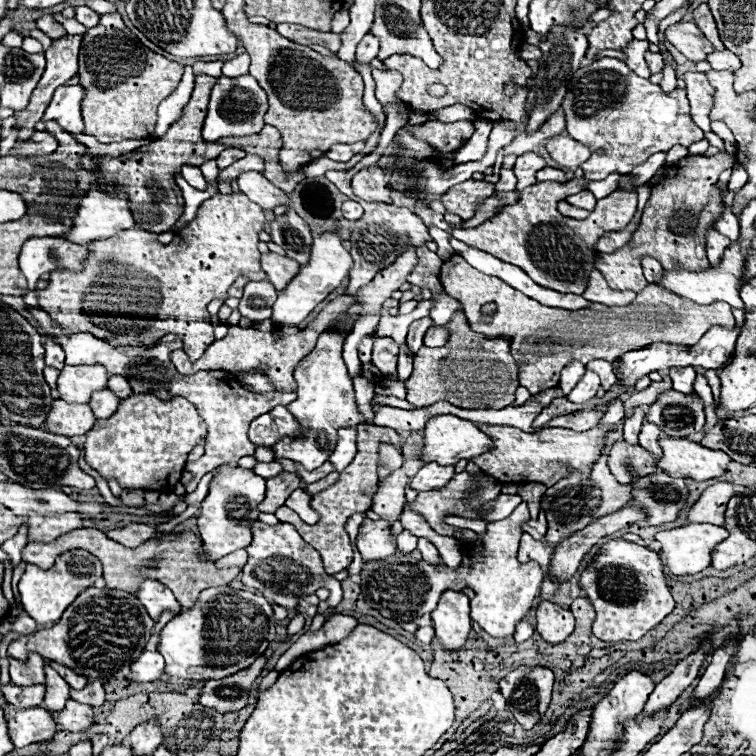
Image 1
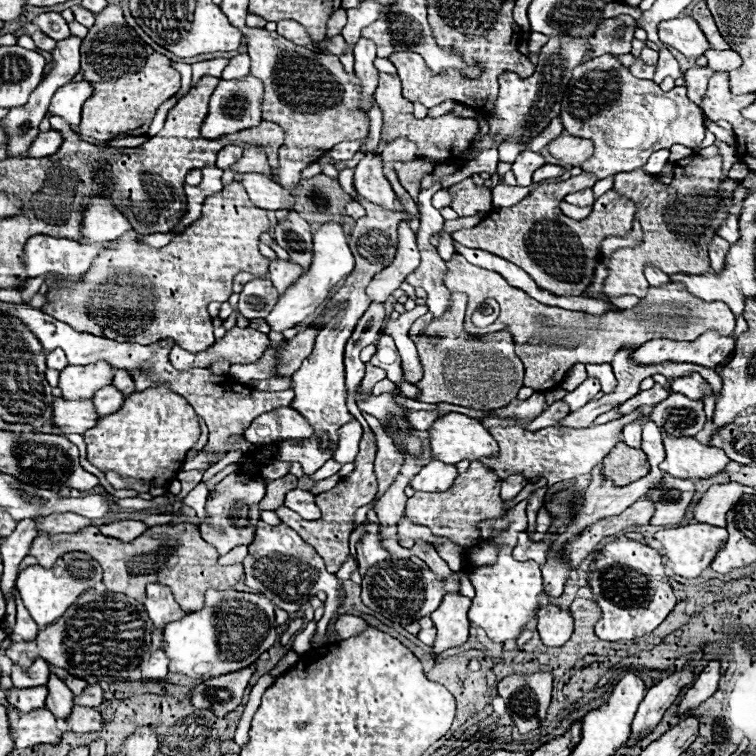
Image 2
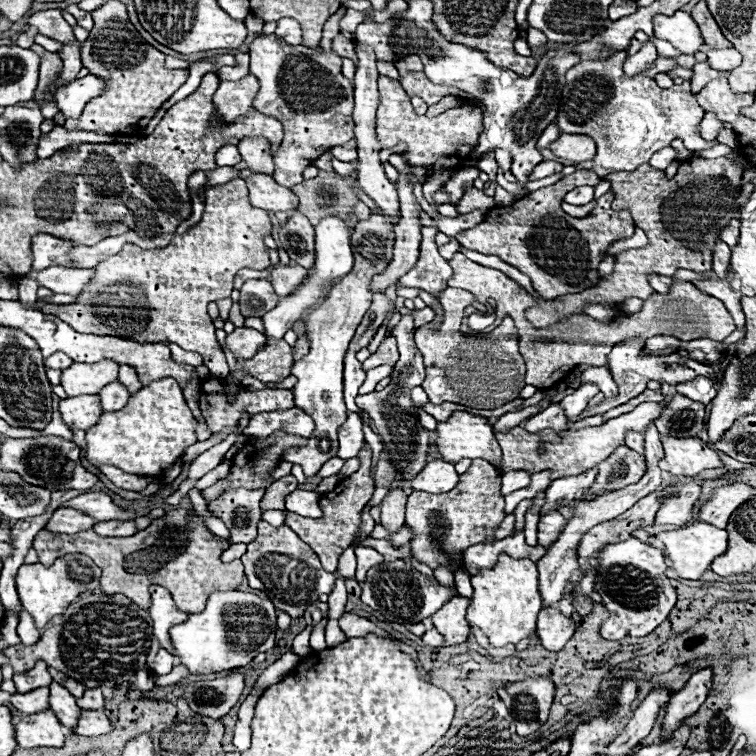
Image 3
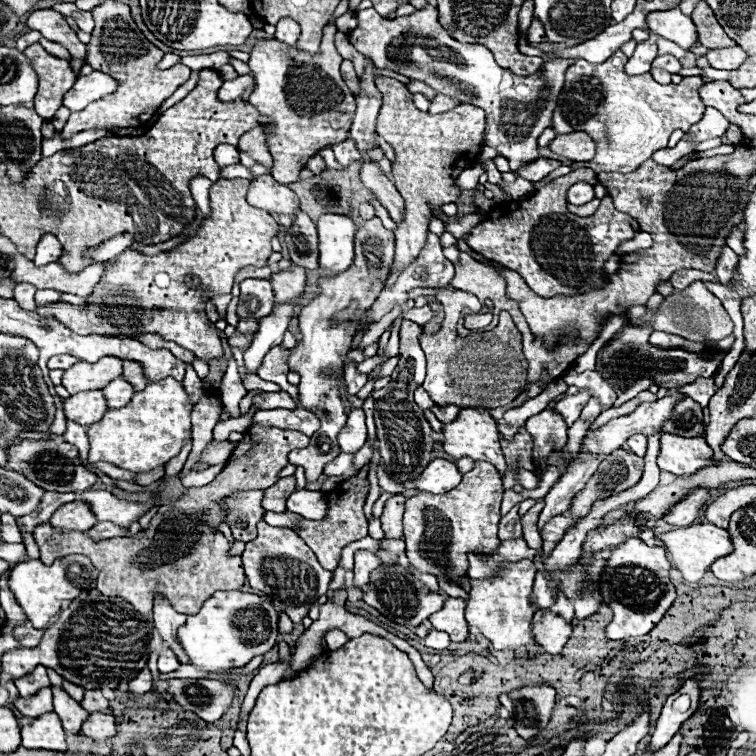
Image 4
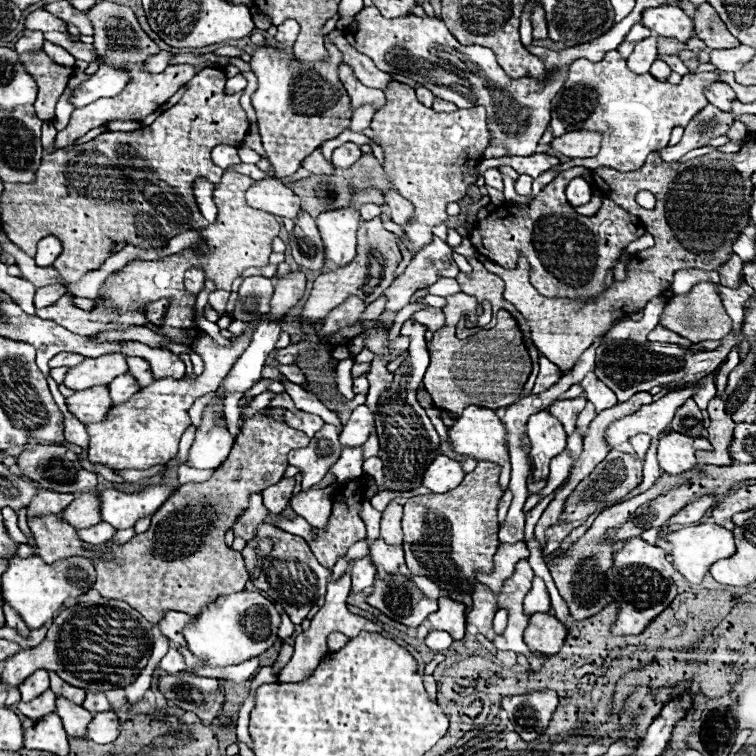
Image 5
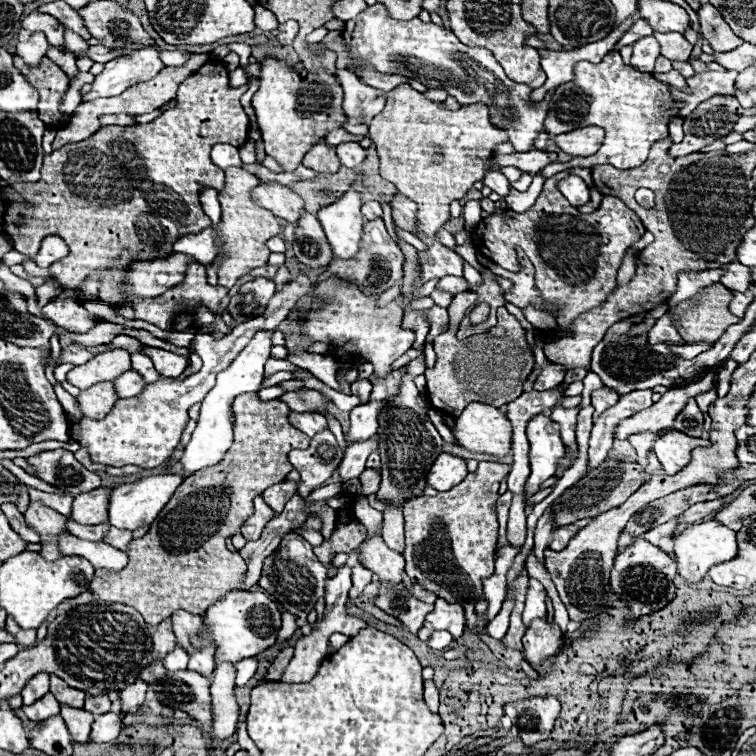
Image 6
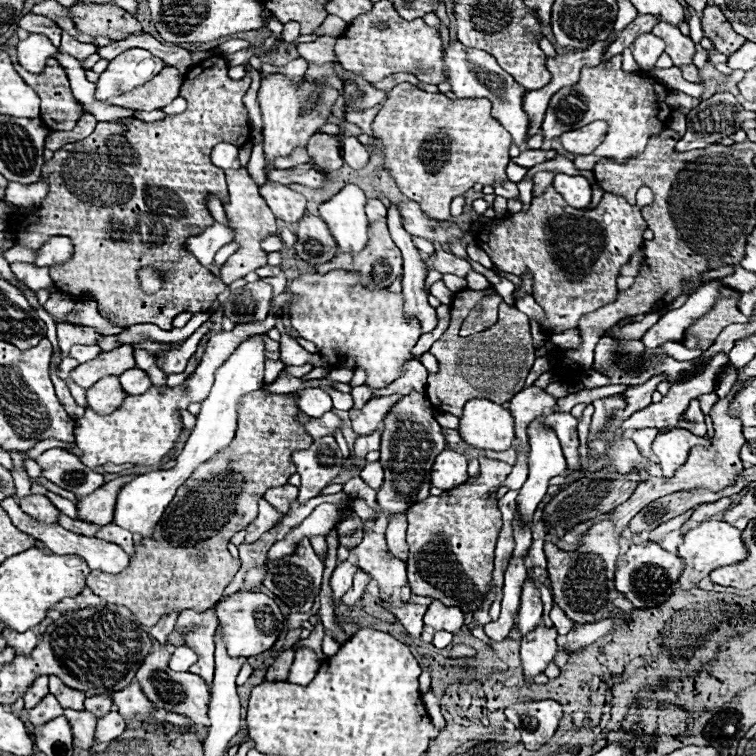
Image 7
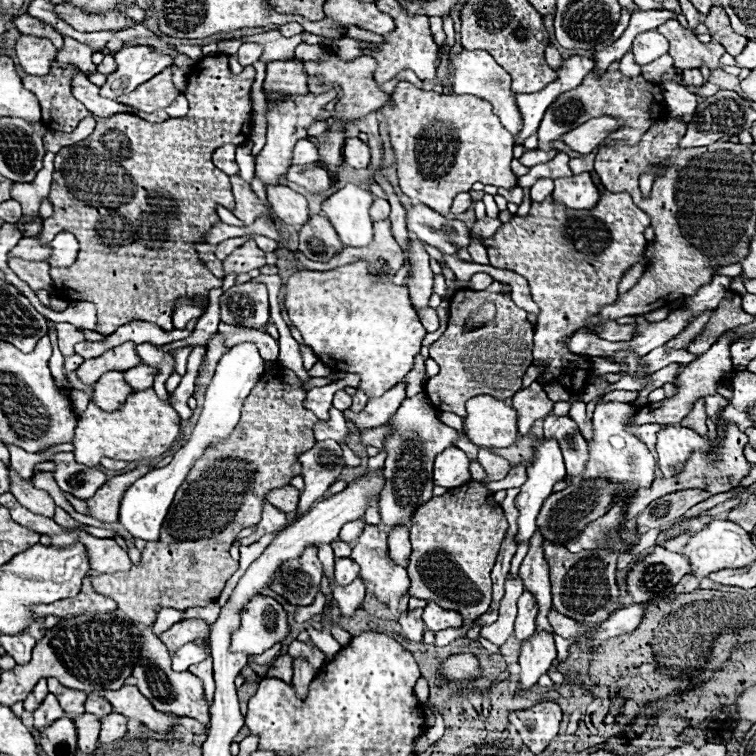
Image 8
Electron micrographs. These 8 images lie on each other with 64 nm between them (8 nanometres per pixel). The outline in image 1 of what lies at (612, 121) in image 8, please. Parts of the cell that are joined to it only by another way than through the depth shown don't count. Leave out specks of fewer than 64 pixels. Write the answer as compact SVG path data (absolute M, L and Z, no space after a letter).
M568 134L550 138L546 144L546 150L562 168L568 168L568 170L576 170L582 162L590 158L590 148L586 148L586 144L578 144L578 140L570 138Z

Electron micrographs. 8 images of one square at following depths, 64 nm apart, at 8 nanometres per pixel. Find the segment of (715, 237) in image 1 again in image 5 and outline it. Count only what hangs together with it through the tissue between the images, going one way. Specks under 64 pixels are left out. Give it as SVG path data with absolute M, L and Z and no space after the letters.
M736 254L730 256L730 260L726 264L722 264L722 268L718 268L720 272L720 286L728 286L728 288L740 288L742 284L742 260L738 260Z

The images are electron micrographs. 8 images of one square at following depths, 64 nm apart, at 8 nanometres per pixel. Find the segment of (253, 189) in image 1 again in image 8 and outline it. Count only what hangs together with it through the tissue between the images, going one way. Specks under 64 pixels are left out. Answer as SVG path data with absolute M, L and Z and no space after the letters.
M270 186L270 188L266 188L266 194L268 194L268 200L270 200L274 212L286 224L302 226L308 222L308 218L310 218L308 202L302 194L294 192L288 186Z

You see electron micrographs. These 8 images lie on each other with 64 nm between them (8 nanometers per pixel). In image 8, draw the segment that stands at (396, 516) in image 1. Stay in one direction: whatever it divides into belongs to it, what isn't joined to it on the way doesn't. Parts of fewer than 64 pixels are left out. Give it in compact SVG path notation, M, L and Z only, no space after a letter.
M398 526L390 532L388 536L388 548L390 548L390 558L400 564L402 568L408 566L408 558L410 558L410 552L412 552L412 546L410 546L410 536L408 536L408 526Z

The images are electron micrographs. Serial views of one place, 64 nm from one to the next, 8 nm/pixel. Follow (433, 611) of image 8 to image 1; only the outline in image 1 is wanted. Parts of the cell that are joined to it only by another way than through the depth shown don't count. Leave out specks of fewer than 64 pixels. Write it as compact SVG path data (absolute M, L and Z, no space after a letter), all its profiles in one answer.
M446 590L438 602L438 608L432 612L432 622L434 622L434 630L436 630L436 638L440 642L442 648L446 650L458 650L464 646L468 632L470 632L470 598L462 592L454 592L454 590Z

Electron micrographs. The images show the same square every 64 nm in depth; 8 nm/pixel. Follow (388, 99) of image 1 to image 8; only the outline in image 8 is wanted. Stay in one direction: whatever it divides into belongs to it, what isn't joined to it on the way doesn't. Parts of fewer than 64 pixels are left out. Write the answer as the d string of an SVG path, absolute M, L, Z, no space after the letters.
M398 82L392 94L392 102L394 104L382 108L380 114L386 116L388 122L388 134L398 162L400 188L412 200L430 206L442 216L448 216L454 196L460 192L468 192L474 182L492 184L498 188L514 188L514 184L518 184L518 178L510 170L514 136L506 132L506 128L502 128L500 120L492 114L492 106L488 102L468 94L446 96L446 94L426 92L418 90L408 82Z

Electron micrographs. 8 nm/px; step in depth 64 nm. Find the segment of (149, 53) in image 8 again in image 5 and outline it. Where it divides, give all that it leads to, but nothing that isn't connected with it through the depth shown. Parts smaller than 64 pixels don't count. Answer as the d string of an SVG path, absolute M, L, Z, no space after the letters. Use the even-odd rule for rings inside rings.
M160 50L158 54L148 56L148 60L146 60L142 66L144 66L144 70L146 70L146 72L156 74L156 72L162 72L162 70L168 66L168 60L170 60L170 58L172 58L172 54L170 54L170 52ZM102 64L96 74L92 74L82 86L78 86L78 90L74 92L72 104L76 108L80 108L80 106L86 106L98 98L116 96L128 84L128 78L130 78L130 72L126 68Z

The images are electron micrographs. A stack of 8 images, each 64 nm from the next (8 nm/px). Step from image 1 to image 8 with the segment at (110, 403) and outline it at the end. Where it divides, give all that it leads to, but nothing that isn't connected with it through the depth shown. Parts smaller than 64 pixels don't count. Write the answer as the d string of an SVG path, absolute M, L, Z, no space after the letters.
M140 364L140 366L134 366L134 368L126 370L126 382L128 382L136 392L138 392L138 390L148 390L148 388L152 388L156 374L158 374L156 368L146 366L146 364Z

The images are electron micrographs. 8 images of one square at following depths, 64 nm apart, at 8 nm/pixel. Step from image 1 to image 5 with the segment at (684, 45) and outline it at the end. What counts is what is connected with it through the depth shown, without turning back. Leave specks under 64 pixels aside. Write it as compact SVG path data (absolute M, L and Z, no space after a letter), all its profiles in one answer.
M658 6L658 8L646 8L642 12L642 24L648 26L658 36L672 36L682 42L688 42L688 38L694 32L692 18L684 14L678 6Z

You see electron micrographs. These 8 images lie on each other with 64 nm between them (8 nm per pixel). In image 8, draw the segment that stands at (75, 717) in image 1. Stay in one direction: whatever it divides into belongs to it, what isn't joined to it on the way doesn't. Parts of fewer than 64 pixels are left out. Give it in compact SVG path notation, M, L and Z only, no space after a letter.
M112 712L102 720L102 730L100 730L102 744L114 744L116 740L124 738L124 734L126 734L126 718L122 714Z

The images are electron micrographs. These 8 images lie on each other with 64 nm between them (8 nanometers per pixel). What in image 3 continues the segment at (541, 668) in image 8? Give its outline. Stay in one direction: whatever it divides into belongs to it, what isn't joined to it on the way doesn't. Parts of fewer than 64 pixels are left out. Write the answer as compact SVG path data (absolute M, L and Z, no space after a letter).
M542 608L538 612L538 638L542 646L550 652L558 652L566 646L570 636L574 634L574 622L562 616L554 608Z

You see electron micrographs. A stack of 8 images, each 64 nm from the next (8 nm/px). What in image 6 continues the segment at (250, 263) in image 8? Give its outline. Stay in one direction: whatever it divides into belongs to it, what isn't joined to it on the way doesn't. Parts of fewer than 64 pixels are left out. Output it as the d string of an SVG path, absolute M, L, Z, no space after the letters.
M228 168L224 172L226 172L226 186L218 196L220 204L222 204L222 222L216 226L219 236L217 256L224 255L224 262L218 270L218 284L232 288L238 278L242 278L244 274L248 274L254 268L268 264L270 250L266 248L266 240L272 236L278 236L280 226L272 212L266 212L266 208L258 208L258 204L254 204L254 200L250 198L252 188L260 184L260 180L254 174L250 174L244 168Z

